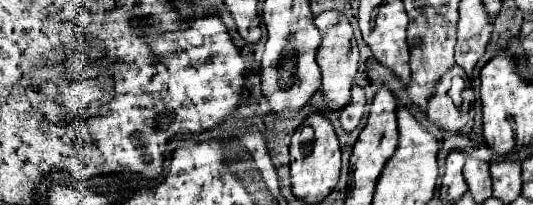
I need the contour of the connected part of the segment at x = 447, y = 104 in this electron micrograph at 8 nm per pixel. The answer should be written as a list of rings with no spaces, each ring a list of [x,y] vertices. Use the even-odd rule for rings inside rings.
[[[453,65],[451,71],[447,71],[443,79],[439,79],[439,83],[435,85],[431,99],[427,99],[427,117],[445,131],[469,133],[473,127],[473,101],[475,95],[469,77],[465,75],[465,71],[461,71],[461,67]],[[453,77],[461,77],[465,81],[465,87],[461,89],[461,99],[455,99],[451,95]]]

